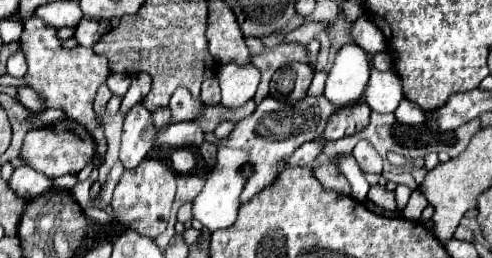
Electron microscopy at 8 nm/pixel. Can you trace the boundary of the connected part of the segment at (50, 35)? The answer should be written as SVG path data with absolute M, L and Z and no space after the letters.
M35 16L33 20L25 20L23 26L25 28L21 36L21 50L27 60L27 72L23 76L25 84L37 92L45 108L61 108L67 114L67 118L73 118L79 124L83 124L95 138L99 158L103 158L107 152L107 140L103 128L95 122L93 98L97 88L111 74L109 60L105 60L105 56L101 54L95 54L91 48L65 48L63 42L57 38L57 30Z

